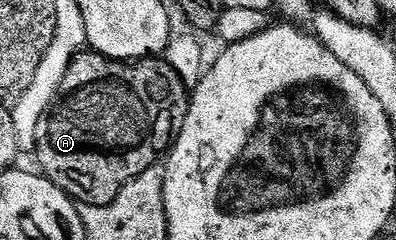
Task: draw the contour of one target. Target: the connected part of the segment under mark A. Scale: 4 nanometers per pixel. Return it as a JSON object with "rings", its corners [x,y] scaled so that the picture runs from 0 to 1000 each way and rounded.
{"rings":[[[207,213],[187,238],[184,258],[169,279],[169,304],[159,313],[159,338],[149,346],[144,392],[129,413],[129,429],[109,463],[93,521],[81,525],[83,588],[93,600],[93,671],[101,717],[126,754],[146,771],[172,821],[205,854],[275,854],[295,821],[295,800],[313,771],[331,763],[336,742],[361,729],[361,713],[389,700],[409,667],[412,642],[429,617],[442,571],[442,542],[452,508],[477,454],[482,388],[462,346],[462,329],[412,246],[369,238],[351,254],[278,254],[255,221]]]}

